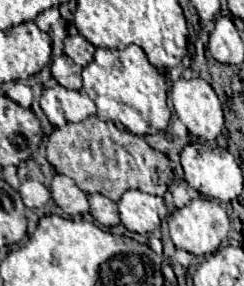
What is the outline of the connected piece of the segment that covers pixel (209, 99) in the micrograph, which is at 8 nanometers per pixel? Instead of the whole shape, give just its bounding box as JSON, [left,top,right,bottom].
[172,78,224,142]

